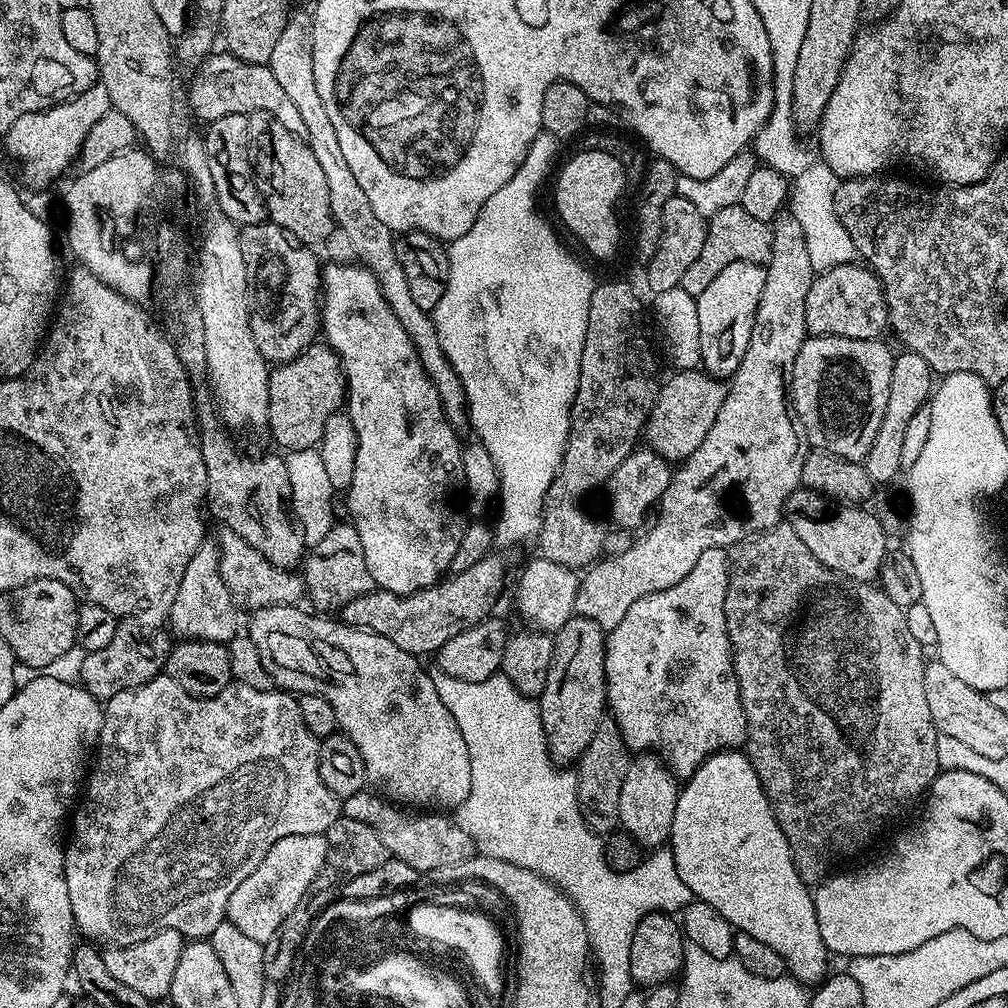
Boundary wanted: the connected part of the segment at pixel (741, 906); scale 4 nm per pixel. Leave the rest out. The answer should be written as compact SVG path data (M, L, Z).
M743 751L715 752L710 758L706 758L706 762L702 762L702 766L698 766L698 770L694 770L692 776L683 781L676 798L670 851L674 858L674 866L678 870L678 878L682 878L682 882L691 890L693 897L714 906L714 910L718 910L718 914L722 914L722 918L726 918L733 929L750 933L754 938L758 938L758 942L766 942L766 946L771 946L777 954L782 954L784 967L793 979L805 986L816 986L829 975L828 959L830 959L830 953L828 947L822 942L822 934L818 934L818 914L816 913L816 901L813 893L794 866L792 851L774 818L774 810L762 790L762 782L758 782L758 774Z

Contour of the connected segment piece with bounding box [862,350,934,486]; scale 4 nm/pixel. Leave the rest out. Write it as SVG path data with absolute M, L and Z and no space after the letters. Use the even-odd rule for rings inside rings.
M904 350L893 359L890 370L890 398L886 398L886 414L882 414L882 426L874 438L874 446L862 461L866 474L870 474L873 485L888 484L902 472L902 441L908 423L914 414L922 410L934 391L934 373L932 367L922 358L922 354Z

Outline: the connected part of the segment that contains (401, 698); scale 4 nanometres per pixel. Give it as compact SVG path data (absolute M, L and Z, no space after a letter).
M279 604L278 606L255 609L249 615L252 617L248 620L246 635L252 639L254 646L258 646L258 658L262 658L262 666L266 666L266 674L270 674L273 685L277 689L293 694L305 692L326 698L326 702L330 702L330 706L334 706L339 731L348 736L350 742L354 742L358 754L362 754L362 762L368 775L367 783L377 793L387 797L389 801L400 806L411 806L416 810L448 810L444 808L455 810L464 804L470 794L470 754L466 750L464 731L460 729L458 722L454 722L454 718L450 714L450 710L446 710L442 698L438 698L438 690L434 690L432 676L420 669L421 661L406 650L398 650L398 646L394 646L394 642L390 642L390 638L382 638L380 634L367 632L361 628L352 628L349 624L336 618L329 618L324 614L313 614L311 611L308 611L309 613L303 612L302 609L303 607L294 604Z

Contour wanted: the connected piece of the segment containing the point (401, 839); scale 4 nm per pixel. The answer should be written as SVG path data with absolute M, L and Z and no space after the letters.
M372 790L354 794L342 801L343 815L354 818L358 822L371 824L375 832L382 838L389 853L395 859L414 866L421 874L430 874L438 870L438 866L450 866L459 860L469 859L473 851L473 841L460 829L460 825L448 820L444 814L417 814L405 810L395 803L389 802L383 795Z

